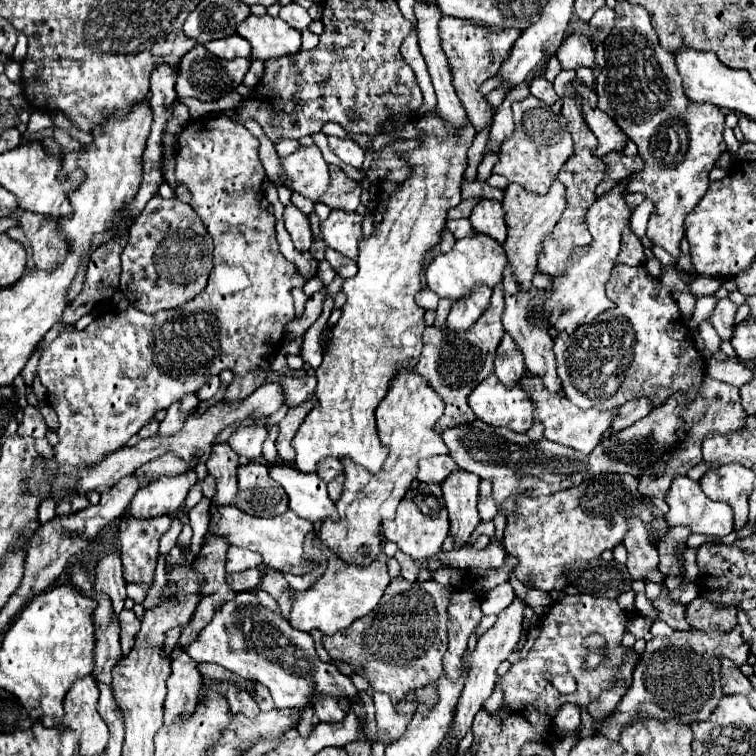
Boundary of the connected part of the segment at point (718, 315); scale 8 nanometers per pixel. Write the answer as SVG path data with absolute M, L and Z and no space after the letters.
M724 298L724 300L718 300L710 316L710 323L723 341L730 341L732 337L731 327L734 324L734 314L736 314L736 306L728 298Z

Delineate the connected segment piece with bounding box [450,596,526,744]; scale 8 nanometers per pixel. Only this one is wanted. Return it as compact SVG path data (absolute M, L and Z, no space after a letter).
M514 596L512 604L510 604L504 612L498 614L494 626L480 636L474 652L470 654L470 670L468 670L468 678L466 678L464 690L462 690L460 700L458 700L458 706L456 706L456 716L454 716L454 722L456 722L456 724L454 724L454 728L452 728L450 744L458 744L458 740L464 738L466 730L472 726L472 720L474 720L476 712L482 708L484 700L492 694L494 682L496 682L496 668L498 668L498 664L500 664L502 660L506 660L506 658L512 654L512 650L514 650L514 646L516 646L516 642L518 642L518 638L520 638L522 620L524 620L524 608L526 608L524 600L522 600L520 596Z

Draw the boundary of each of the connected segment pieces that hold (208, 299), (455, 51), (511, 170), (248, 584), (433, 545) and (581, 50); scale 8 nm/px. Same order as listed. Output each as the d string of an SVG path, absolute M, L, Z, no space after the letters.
M212 116L192 120L182 130L178 136L176 182L190 190L190 206L214 240L214 270L210 272L208 286L198 298L186 302L186 306L178 306L178 310L162 310L160 314L150 316L128 306L122 312L106 312L94 318L84 330L62 330L54 342L42 348L38 378L46 386L48 404L56 410L60 420L60 442L54 446L58 468L54 474L48 474L46 460L38 458L34 470L24 476L30 494L38 496L42 492L42 482L48 480L50 498L60 500L64 492L74 488L78 470L96 466L104 456L126 446L126 442L154 418L156 410L168 408L184 394L196 392L210 376L220 374L224 368L242 376L252 372L262 358L274 354L284 324L294 318L294 298L290 290L302 288L306 280L296 266L282 256L276 240L274 216L260 208L264 178L262 164L258 162L258 140L238 122L226 116Z
M442 16L440 20L440 40L444 54L448 56L448 64L452 68L454 80L456 80L456 92L458 98L462 100L462 106L468 112L468 118L476 132L492 124L494 110L488 104L488 100L478 92L478 88L488 80L494 78L502 66L502 62L510 56L510 50L514 42L518 40L520 32L518 30L502 30L494 34L492 30L478 30L476 26L470 26L470 22L458 22L458 18Z
M528 96L526 100L512 106L516 130L514 136L502 146L502 154L498 164L494 166L494 174L506 176L510 182L524 186L530 192L546 194L558 176L562 164L574 154L572 136L568 132L568 120L562 114L554 114L550 106L542 100Z
M250 568L238 574L228 574L226 582L232 586L234 592L254 592L260 586L262 572L258 568Z
M420 482L416 488L410 488L406 492L402 502L398 504L396 518L392 522L382 524L382 534L386 536L386 540L396 542L404 554L420 560L420 558L436 556L440 552L440 546L448 536L448 526L450 522L448 522L448 512L446 512L440 486Z
M568 36L558 48L556 58L560 60L564 70L574 70L576 66L594 66L594 46L586 36Z

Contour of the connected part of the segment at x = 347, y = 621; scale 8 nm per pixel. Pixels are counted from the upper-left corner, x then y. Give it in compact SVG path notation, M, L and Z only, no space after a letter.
M322 521L314 523L315 539L314 544L321 549L322 552L328 554L328 570L324 572L324 576L320 576L312 588L304 590L304 592L296 592L296 590L288 590L290 594L294 594L292 600L292 612L290 612L290 624L298 630L310 632L310 630L320 630L322 634L336 634L338 630L348 628L354 620L362 618L364 614L368 614L382 598L386 586L390 584L390 574L388 574L388 566L382 560L374 560L370 566L352 566L346 564L342 560L338 560L334 553L324 550L318 532L320 531Z

